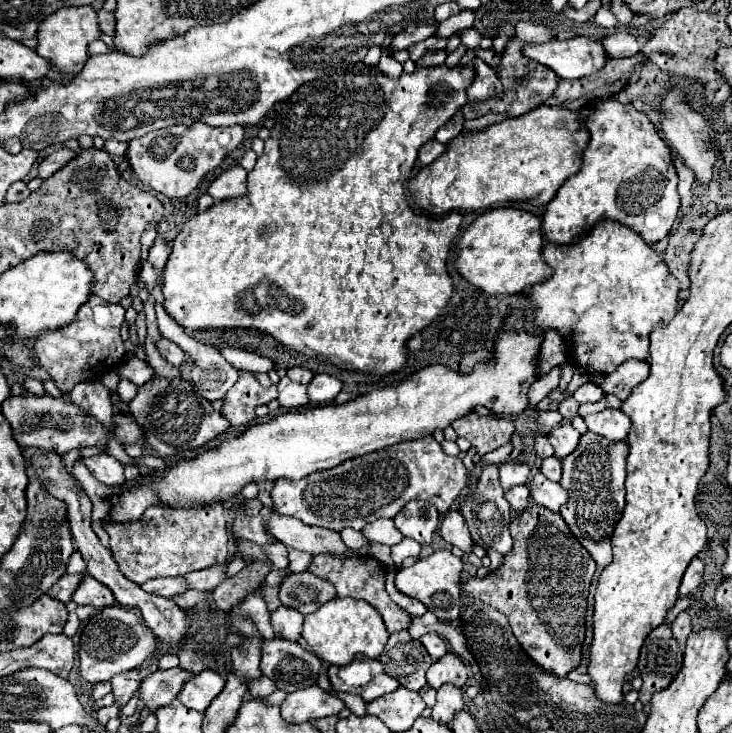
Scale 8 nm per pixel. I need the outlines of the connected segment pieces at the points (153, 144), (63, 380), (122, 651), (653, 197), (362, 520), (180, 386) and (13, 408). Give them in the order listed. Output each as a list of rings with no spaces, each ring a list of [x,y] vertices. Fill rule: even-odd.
[[[194,123],[194,125],[172,125],[166,129],[150,131],[148,135],[142,135],[138,139],[132,139],[126,149],[128,163],[136,177],[150,187],[156,193],[162,193],[166,197],[186,197],[190,195],[206,173],[214,171],[222,159],[234,151],[244,137],[244,127],[210,127],[206,123]],[[168,147],[174,147],[168,155]]]
[[[90,295],[88,301],[80,307],[74,323],[58,331],[40,333],[40,337],[34,343],[34,351],[40,361],[40,367],[50,373],[58,389],[70,391],[76,383],[86,379],[98,379],[124,361],[126,349],[120,337],[124,313],[126,313],[124,307],[108,303],[96,295]]]
[[[120,605],[106,607],[88,619],[80,637],[80,675],[90,683],[110,681],[114,675],[130,669],[142,667],[144,659],[148,659],[156,649],[154,633],[146,627],[144,619],[126,611]]]
[[[606,97],[590,111],[586,127],[590,131],[590,143],[582,155],[582,167],[572,179],[564,181],[556,197],[548,203],[542,217],[544,239],[566,245],[578,241],[604,219],[632,227],[646,243],[664,239],[678,217],[680,195],[676,191],[678,175],[670,149],[654,123],[646,113],[634,109],[632,103]]]
[[[422,437],[348,459],[338,467],[312,473],[298,481],[278,479],[270,495],[274,511],[296,517],[306,525],[318,525],[332,531],[344,527],[360,531],[374,519],[394,517],[410,499],[430,501],[440,513],[446,513],[466,487],[466,481],[468,471],[462,461],[446,455],[432,437]]]
[[[156,377],[138,387],[138,395],[130,401],[130,413],[144,429],[146,443],[162,457],[172,457],[186,449],[196,449],[230,427],[230,421],[218,413],[208,399],[194,389],[194,385],[182,377],[168,379]]]
[[[20,395],[20,397],[8,397],[2,403],[2,415],[8,419],[14,439],[22,449],[36,447],[36,449],[48,449],[56,451],[58,455],[68,453],[76,447],[100,447],[106,449],[106,437],[108,433],[104,427],[84,413],[82,409],[66,403],[64,399],[56,399],[50,395],[38,397],[38,395]]]

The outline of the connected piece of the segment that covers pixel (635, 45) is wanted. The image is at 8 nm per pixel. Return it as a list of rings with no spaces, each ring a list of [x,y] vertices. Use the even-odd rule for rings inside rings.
[[[624,31],[612,33],[608,37],[604,37],[600,43],[606,49],[606,55],[610,59],[618,59],[618,57],[632,57],[636,53],[640,53],[646,45],[646,41],[650,39],[650,35],[630,35]]]

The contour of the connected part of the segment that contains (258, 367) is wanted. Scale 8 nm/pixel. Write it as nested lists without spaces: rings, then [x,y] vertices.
[[[224,347],[220,349],[220,353],[224,355],[224,359],[228,359],[230,363],[234,363],[234,367],[252,373],[268,373],[270,369],[274,369],[274,363],[270,359],[264,359],[260,355],[242,351],[242,349],[232,349],[232,347]]]

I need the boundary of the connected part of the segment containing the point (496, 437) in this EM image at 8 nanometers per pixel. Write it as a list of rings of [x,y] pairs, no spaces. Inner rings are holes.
[[[470,413],[462,419],[456,419],[452,427],[458,433],[458,437],[468,439],[480,455],[510,443],[510,437],[514,433],[514,423],[510,417],[482,417],[478,413]]]

